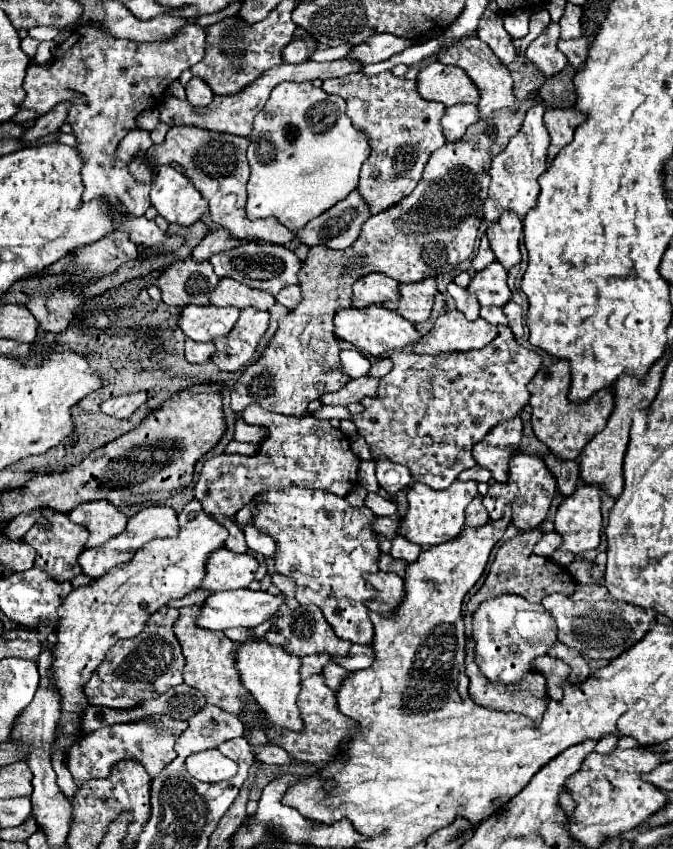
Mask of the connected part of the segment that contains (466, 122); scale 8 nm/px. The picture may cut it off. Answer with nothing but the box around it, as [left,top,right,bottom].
[441,103,479,141]

